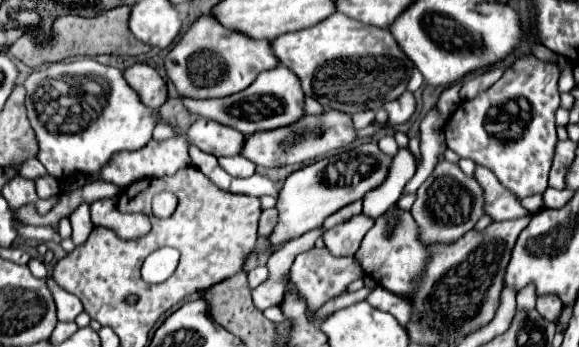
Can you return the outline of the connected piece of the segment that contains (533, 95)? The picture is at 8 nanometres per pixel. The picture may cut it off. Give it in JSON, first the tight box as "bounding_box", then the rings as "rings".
{"bounding_box":[445,56,559,200],"rings":[[[535,56],[519,58],[499,82],[471,102],[461,102],[445,124],[447,148],[469,158],[477,166],[493,170],[499,182],[519,200],[541,194],[557,146],[555,112],[559,108],[559,66],[541,62]]]}

